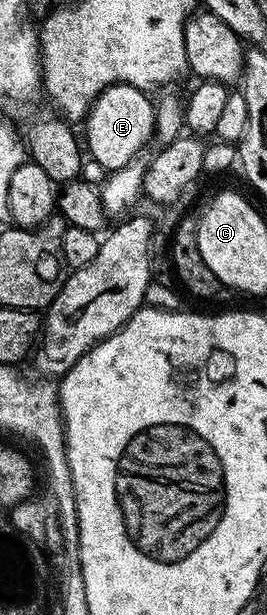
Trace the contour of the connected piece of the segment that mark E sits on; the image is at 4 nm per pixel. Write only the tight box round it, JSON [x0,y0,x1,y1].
[86,82,156,172]

